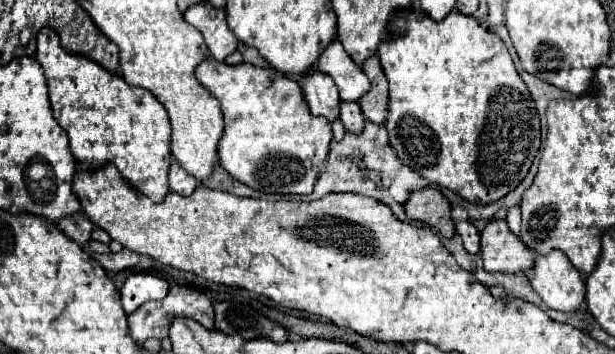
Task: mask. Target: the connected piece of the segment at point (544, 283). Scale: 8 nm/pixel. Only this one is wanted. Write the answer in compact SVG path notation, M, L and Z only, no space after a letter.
M553 249L547 255L537 255L533 269L529 269L529 283L535 289L535 293L543 299L543 303L551 309L577 311L585 301L585 275L577 271L567 259L567 255L559 249Z

